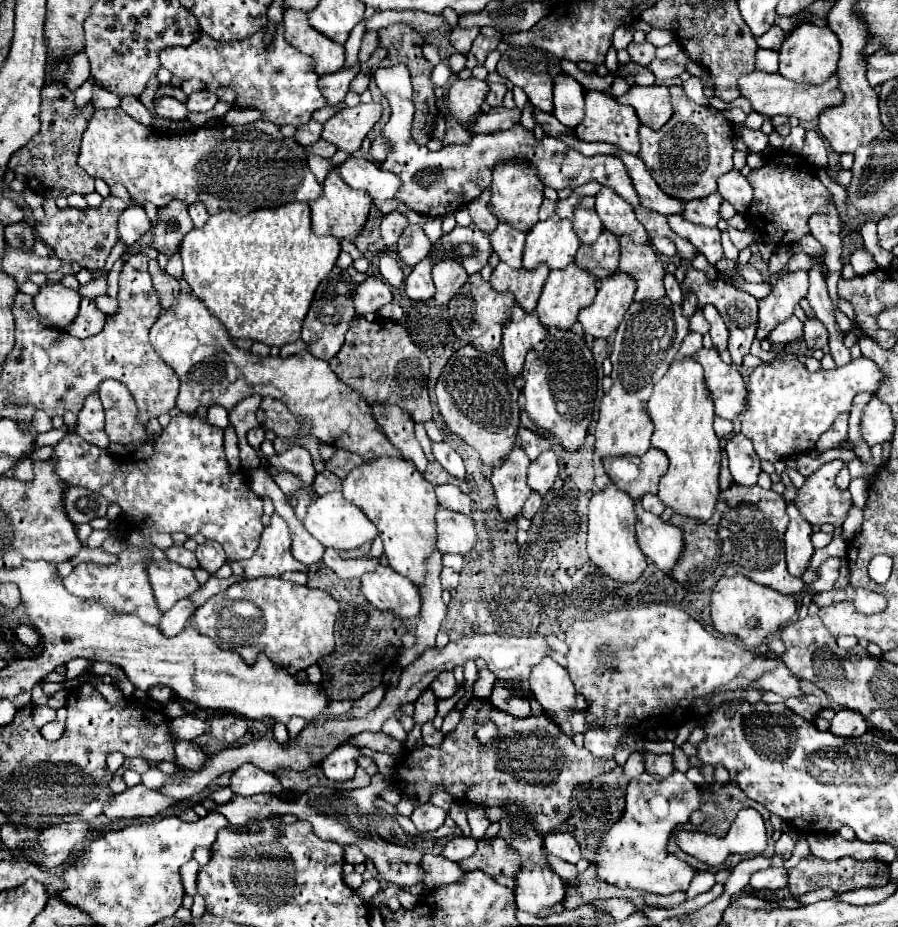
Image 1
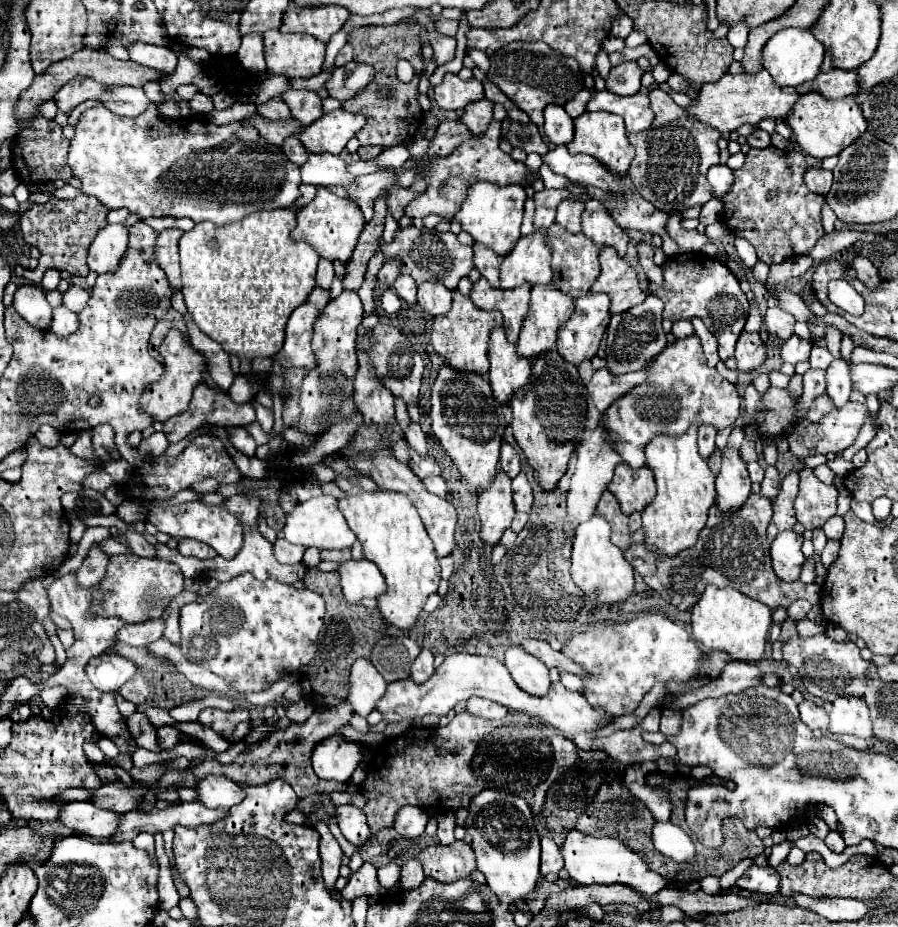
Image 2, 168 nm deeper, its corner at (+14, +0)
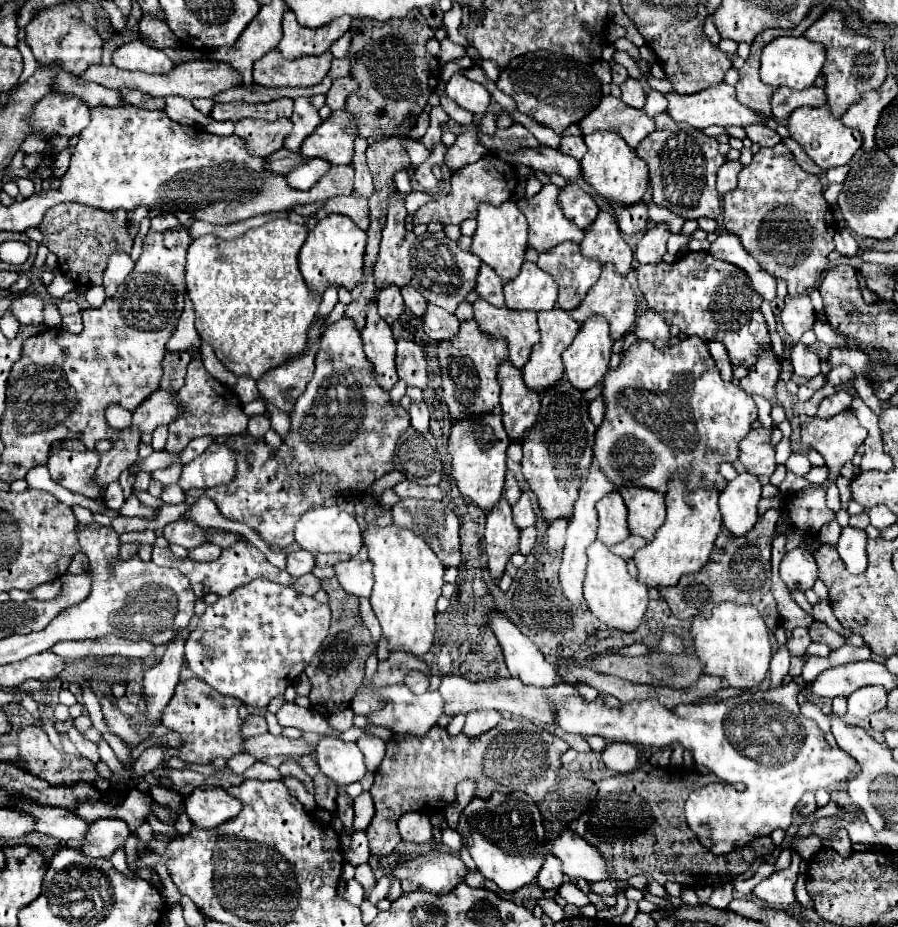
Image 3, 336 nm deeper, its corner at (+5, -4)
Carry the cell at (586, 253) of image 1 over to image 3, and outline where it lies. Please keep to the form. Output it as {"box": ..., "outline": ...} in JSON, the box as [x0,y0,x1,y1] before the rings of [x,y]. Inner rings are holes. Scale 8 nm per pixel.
{"box":[537,243,601,311],"outline":[[[561,243],[555,251],[539,255],[537,265],[555,279],[559,287],[557,305],[565,311],[573,311],[601,275],[601,265],[595,259],[583,259],[575,243]]]}

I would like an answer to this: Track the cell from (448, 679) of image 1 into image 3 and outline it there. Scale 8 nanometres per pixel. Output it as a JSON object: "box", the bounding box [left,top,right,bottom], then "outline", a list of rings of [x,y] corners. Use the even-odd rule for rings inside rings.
{"box":[405,671,431,693],"outline":[[[411,671],[407,677],[405,677],[405,685],[413,691],[413,693],[425,693],[427,687],[429,687],[429,679],[431,675],[425,675],[425,673],[419,673],[419,671]]]}

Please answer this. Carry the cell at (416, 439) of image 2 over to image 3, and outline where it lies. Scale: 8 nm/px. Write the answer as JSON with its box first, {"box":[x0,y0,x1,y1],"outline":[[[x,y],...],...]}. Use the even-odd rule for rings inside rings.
{"box":[409,401,429,433],"outline":[[[411,401],[409,415],[411,415],[411,425],[417,431],[425,433],[429,429],[429,409],[427,409],[425,401]]]}

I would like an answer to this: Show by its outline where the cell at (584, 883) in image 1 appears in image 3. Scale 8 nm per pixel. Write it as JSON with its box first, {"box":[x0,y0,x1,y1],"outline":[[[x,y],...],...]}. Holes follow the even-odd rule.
{"box":[484,880,557,909],"outline":[[[489,880],[485,881],[484,888],[497,893],[503,899],[521,903],[527,909],[533,909],[537,899],[541,899],[541,897],[555,897],[555,893],[557,893],[557,891],[541,891],[539,885],[525,885],[523,889],[515,891],[515,893],[505,893],[496,887],[494,882]]]}

